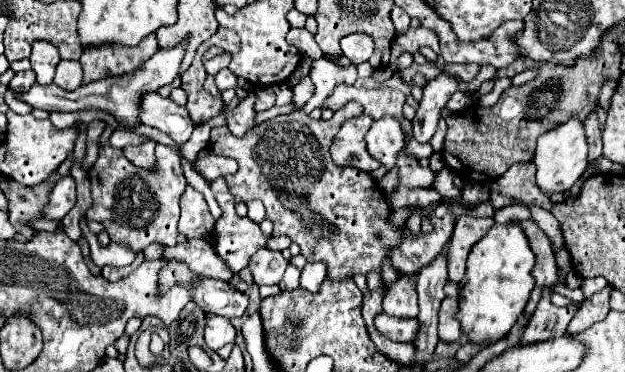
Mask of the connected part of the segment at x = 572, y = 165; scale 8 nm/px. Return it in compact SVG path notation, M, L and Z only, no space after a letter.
M572 117L570 121L544 133L538 139L534 163L538 169L536 181L542 191L546 191L546 193L548 191L570 191L570 187L582 177L582 173L588 167L588 141L586 141L586 133L584 133L584 123L576 117Z

